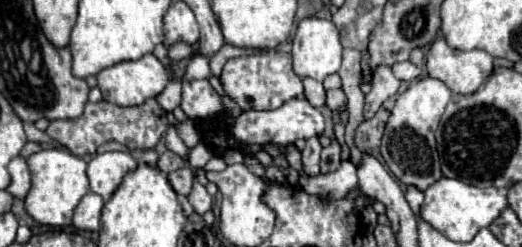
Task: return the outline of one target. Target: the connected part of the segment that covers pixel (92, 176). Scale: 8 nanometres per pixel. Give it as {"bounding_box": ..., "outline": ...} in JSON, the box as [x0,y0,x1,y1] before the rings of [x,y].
{"bounding_box":[86,152,136,200],"outline":[[[104,152],[92,156],[88,162],[86,176],[90,180],[90,190],[108,200],[120,186],[124,174],[136,168],[136,160],[126,152]]]}

